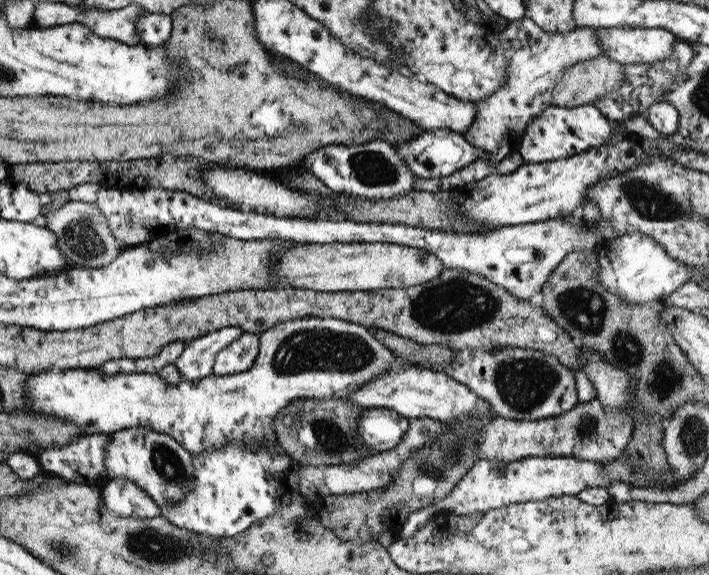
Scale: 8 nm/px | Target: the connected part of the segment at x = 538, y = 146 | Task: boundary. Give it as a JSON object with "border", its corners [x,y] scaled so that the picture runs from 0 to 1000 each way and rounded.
{"border":[[[777,181],[745,216],[739,237],[728,257],[739,282],[763,283],[818,268],[831,257],[856,250],[867,235],[867,223],[848,195],[835,183],[787,186]]]}

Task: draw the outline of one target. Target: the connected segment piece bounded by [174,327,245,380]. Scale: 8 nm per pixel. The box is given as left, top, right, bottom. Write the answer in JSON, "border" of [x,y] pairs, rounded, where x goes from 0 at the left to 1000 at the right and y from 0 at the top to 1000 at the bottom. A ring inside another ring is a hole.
{"border":[[[313,570],[262,595],[257,616],[245,630],[255,657],[285,661],[299,652],[305,617],[344,577],[341,570]]]}

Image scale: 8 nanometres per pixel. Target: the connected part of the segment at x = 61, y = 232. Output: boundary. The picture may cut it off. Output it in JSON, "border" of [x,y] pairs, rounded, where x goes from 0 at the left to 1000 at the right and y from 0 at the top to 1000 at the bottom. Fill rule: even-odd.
{"border":[[[94,348],[85,358],[76,360],[65,353],[55,384],[79,409],[82,431],[93,447],[96,464],[116,468],[150,464],[176,435],[164,417],[152,381],[134,355]]]}

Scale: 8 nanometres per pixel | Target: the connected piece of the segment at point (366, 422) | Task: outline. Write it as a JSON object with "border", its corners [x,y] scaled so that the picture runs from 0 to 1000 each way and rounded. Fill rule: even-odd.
{"border":[[[512,711],[504,739],[515,776],[537,788],[567,769],[577,746],[577,729],[549,711]]]}

